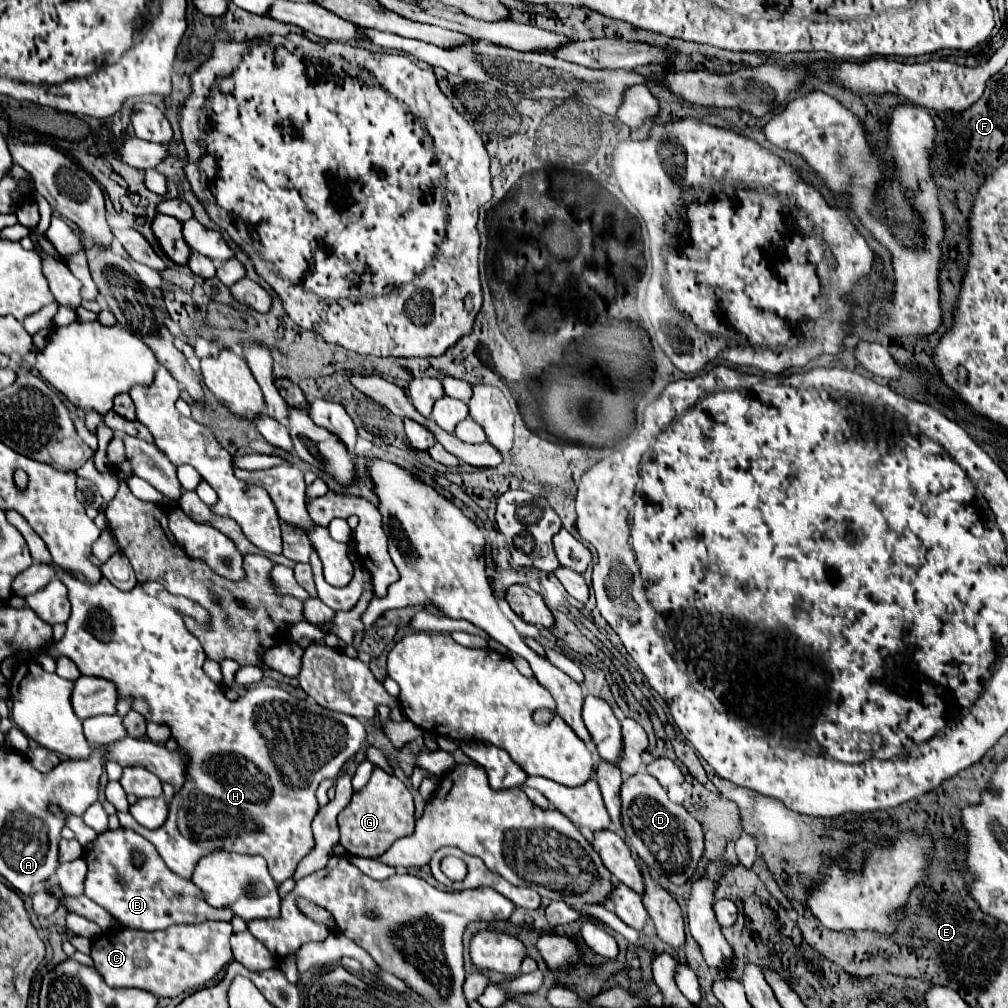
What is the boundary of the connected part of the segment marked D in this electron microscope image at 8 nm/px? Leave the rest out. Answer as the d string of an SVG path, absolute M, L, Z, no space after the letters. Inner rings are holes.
M658 758L652 764L648 764L648 772L638 772L634 776L628 776L622 784L622 772L608 762L600 762L596 778L614 828L622 830L622 822L624 822L624 840L628 842L632 854L640 856L648 864L648 852L652 852L656 862L662 864L664 872L674 884L686 884L698 872L696 868L704 850L704 836L700 824L682 806L674 804L668 798L666 790L662 788L668 784L684 782L684 774L680 766L670 758ZM620 786L622 786L622 806L620 806Z

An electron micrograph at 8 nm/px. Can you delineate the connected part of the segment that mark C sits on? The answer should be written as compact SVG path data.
M206 920L200 924L176 924L166 930L158 932L144 932L144 930L132 930L132 928L120 928L112 932L104 932L96 940L92 940L92 960L94 968L102 974L108 986L114 988L142 988L152 990L158 996L180 996L188 990L202 988L208 980L212 980L230 960L230 938L232 924L220 922L220 920Z

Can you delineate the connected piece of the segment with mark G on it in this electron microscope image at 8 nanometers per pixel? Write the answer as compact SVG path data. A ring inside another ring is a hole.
M374 768L370 782L362 792L356 792L350 804L338 814L340 844L356 856L380 856L384 854L398 838L410 836L414 832L414 798L410 790L396 776L386 774L382 768Z

